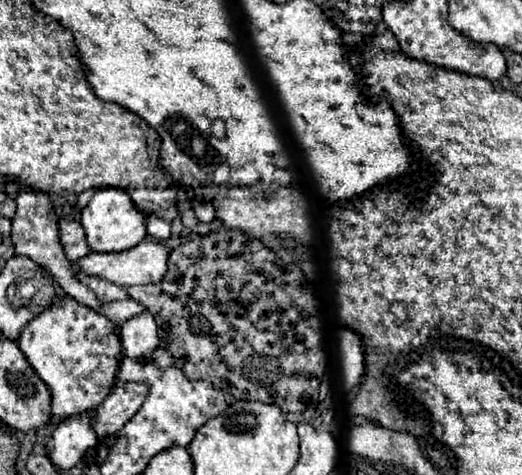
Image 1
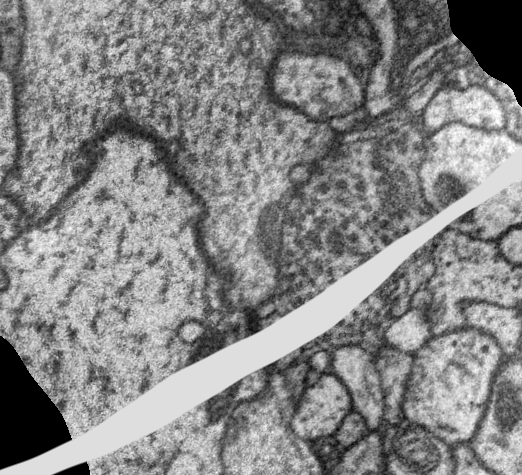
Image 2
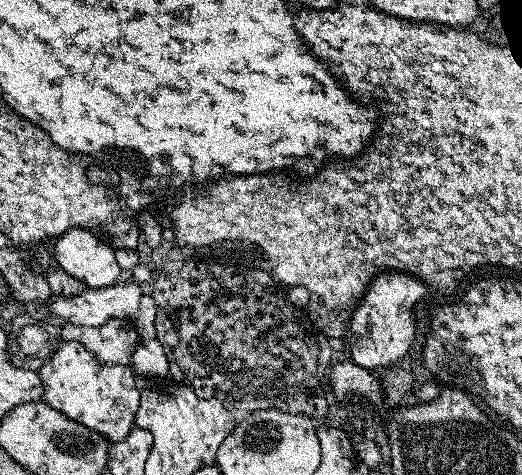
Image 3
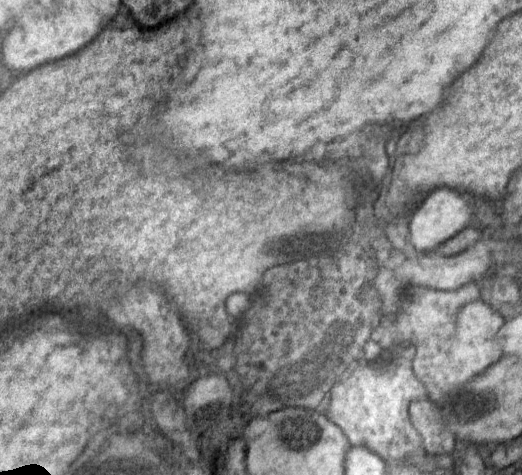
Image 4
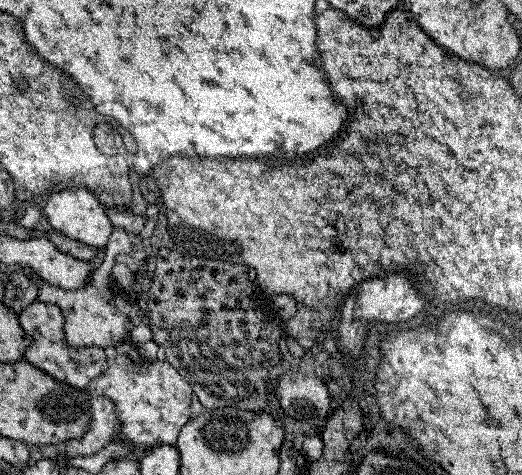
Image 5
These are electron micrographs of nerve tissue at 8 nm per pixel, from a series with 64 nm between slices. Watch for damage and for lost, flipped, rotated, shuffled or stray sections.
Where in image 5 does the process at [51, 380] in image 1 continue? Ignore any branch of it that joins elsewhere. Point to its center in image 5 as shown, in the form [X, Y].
[44, 322]

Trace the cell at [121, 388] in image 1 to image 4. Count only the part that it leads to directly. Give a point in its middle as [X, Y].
[425, 417]

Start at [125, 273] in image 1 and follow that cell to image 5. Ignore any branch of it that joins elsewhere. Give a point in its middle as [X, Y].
[39, 254]

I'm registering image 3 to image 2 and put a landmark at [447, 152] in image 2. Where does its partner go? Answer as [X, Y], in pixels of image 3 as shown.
[295, 441]

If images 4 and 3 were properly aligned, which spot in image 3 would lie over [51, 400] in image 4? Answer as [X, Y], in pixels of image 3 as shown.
[499, 353]

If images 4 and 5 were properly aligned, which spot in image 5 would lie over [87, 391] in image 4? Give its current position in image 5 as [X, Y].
[434, 391]

